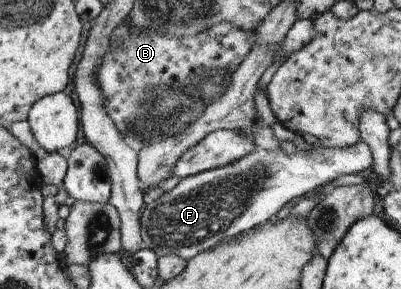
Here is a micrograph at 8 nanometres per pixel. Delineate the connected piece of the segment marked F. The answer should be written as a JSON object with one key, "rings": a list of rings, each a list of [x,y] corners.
{"rings":[[[361,141],[350,147],[322,147],[313,144],[312,151],[294,151],[290,155],[278,151],[264,151],[256,148],[250,155],[240,157],[238,161],[226,167],[204,171],[192,176],[181,178],[170,191],[163,192],[157,200],[144,206],[140,218],[141,247],[152,250],[157,257],[163,255],[178,255],[184,261],[197,253],[211,248],[222,239],[248,231],[251,227],[260,225],[274,217],[284,203],[294,197],[302,197],[332,179],[341,175],[361,174],[372,163],[370,149]]]}

